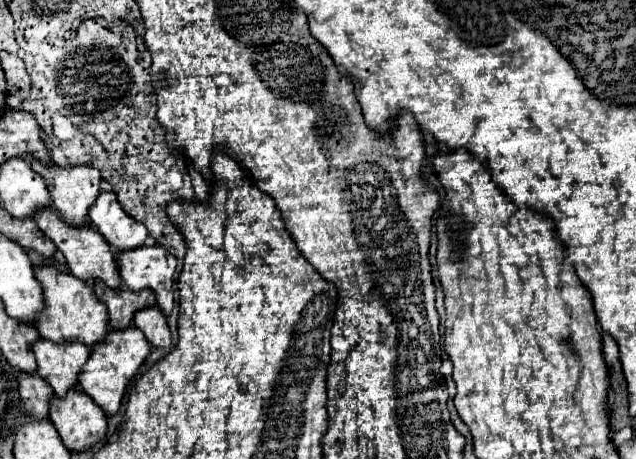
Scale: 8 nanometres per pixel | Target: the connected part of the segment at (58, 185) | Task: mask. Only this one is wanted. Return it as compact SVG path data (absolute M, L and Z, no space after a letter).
M30 159L30 165L44 177L48 189L50 189L50 197L54 201L54 209L60 213L62 221L72 225L72 227L82 227L86 225L88 219L88 209L90 205L98 199L100 195L100 183L102 183L102 175L98 169L90 167L90 165L78 165L78 167L58 167L58 165L42 165L36 159Z

